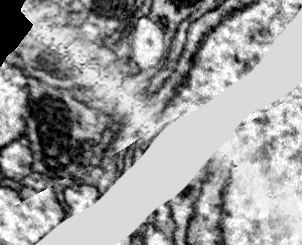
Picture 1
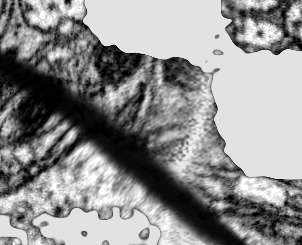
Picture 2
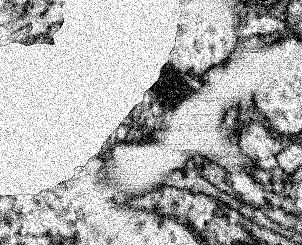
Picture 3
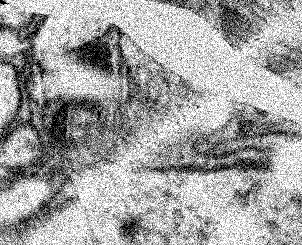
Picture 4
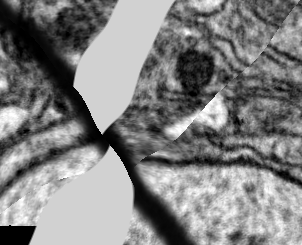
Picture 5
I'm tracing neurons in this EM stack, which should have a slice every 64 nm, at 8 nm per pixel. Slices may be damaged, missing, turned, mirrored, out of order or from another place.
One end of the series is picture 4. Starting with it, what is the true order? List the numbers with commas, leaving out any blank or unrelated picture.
4, 5, 2, 1, 3

